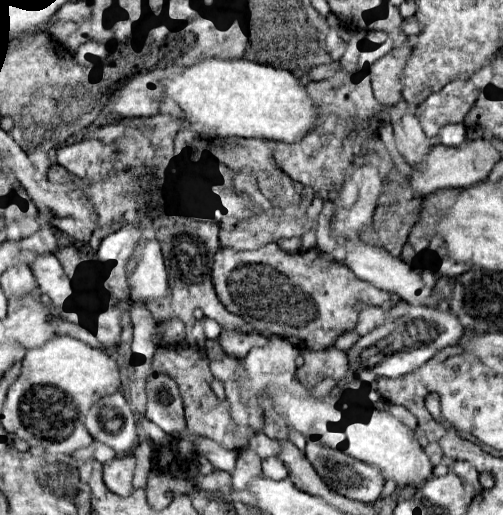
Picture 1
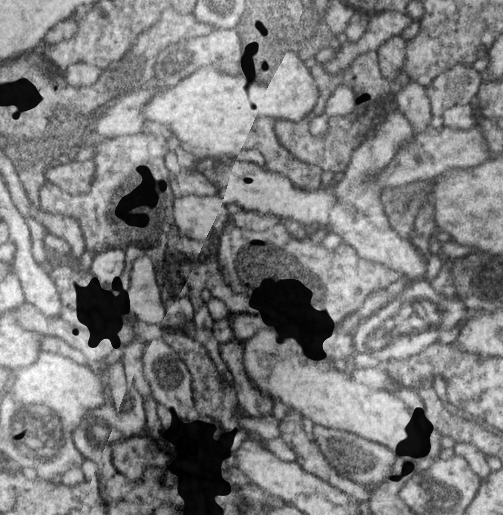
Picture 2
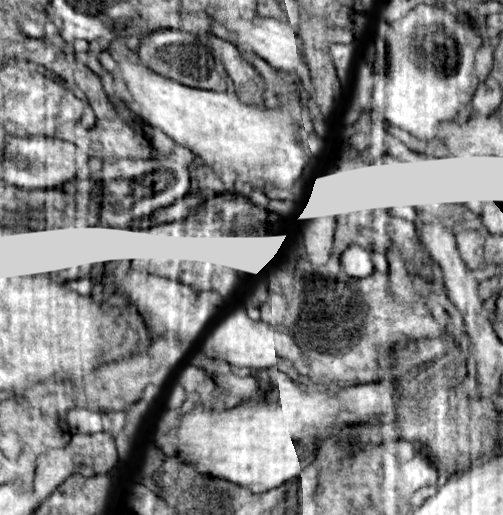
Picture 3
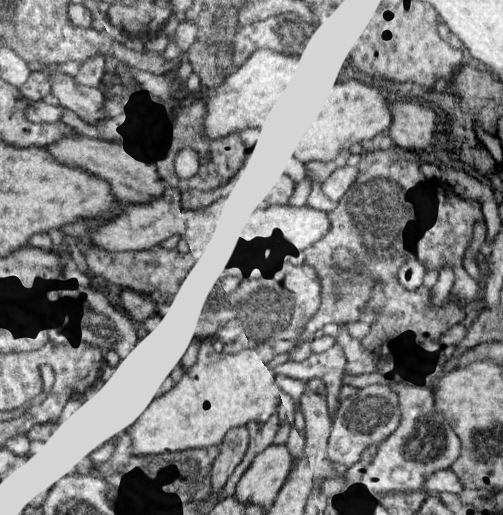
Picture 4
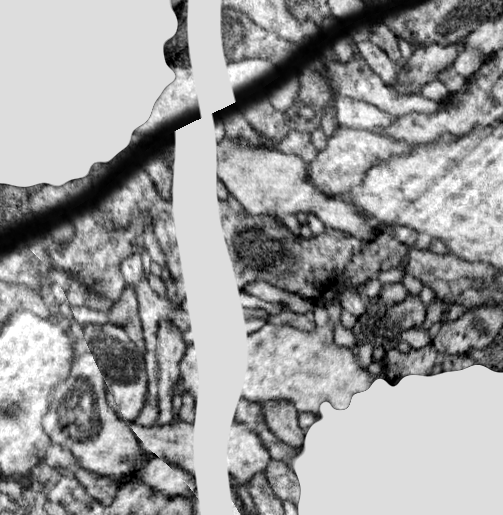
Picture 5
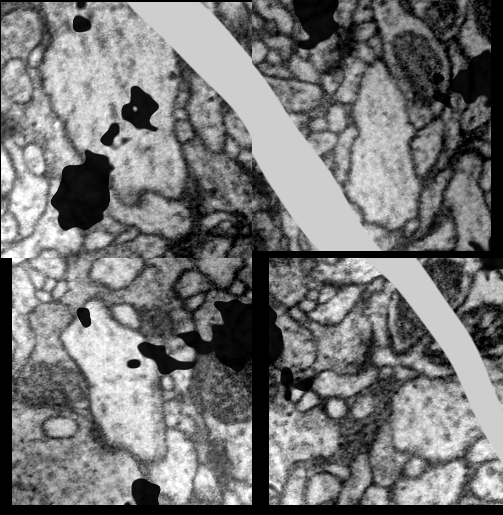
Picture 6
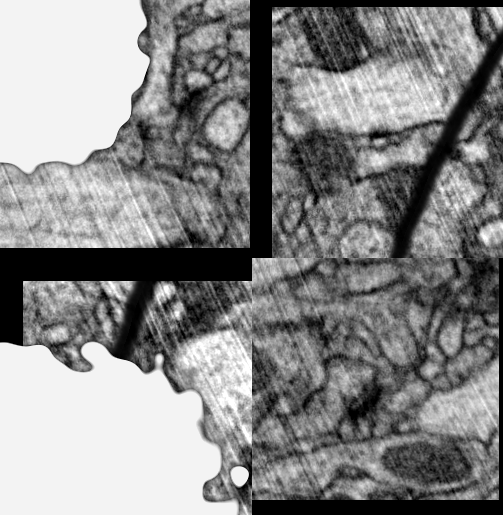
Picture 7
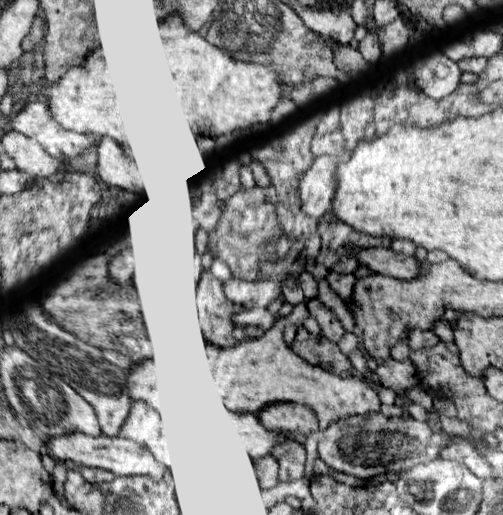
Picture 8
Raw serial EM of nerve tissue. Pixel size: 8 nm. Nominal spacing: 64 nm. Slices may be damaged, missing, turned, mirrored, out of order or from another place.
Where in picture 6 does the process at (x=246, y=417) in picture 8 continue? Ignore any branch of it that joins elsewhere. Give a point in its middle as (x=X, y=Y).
(x=442, y=237)

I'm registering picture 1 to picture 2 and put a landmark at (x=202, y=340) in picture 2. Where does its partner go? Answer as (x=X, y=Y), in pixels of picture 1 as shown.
(x=194, y=359)

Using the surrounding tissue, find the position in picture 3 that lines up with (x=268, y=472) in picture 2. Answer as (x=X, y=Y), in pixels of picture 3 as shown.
(x=267, y=37)

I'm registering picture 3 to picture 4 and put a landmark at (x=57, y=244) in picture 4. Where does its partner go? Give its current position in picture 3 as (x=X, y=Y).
(x=101, y=283)

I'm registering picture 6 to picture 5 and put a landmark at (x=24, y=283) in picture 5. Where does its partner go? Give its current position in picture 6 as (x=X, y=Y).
(x=368, y=442)

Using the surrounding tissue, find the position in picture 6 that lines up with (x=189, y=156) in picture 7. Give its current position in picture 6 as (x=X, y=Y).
(x=116, y=242)

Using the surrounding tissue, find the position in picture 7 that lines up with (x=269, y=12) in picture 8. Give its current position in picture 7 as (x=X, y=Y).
(x=310, y=20)

